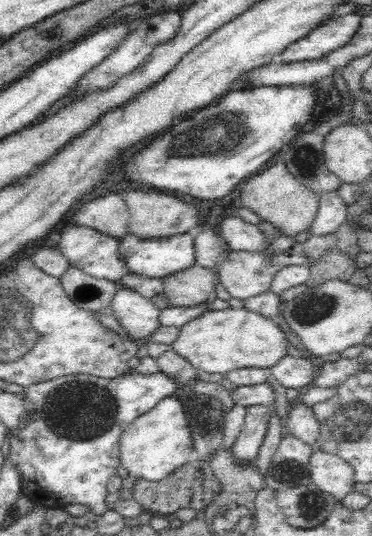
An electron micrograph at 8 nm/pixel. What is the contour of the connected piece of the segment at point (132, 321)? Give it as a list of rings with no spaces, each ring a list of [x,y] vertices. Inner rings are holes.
[[[118,283],[110,307],[119,324],[132,336],[143,340],[159,328],[160,310],[136,290]]]

